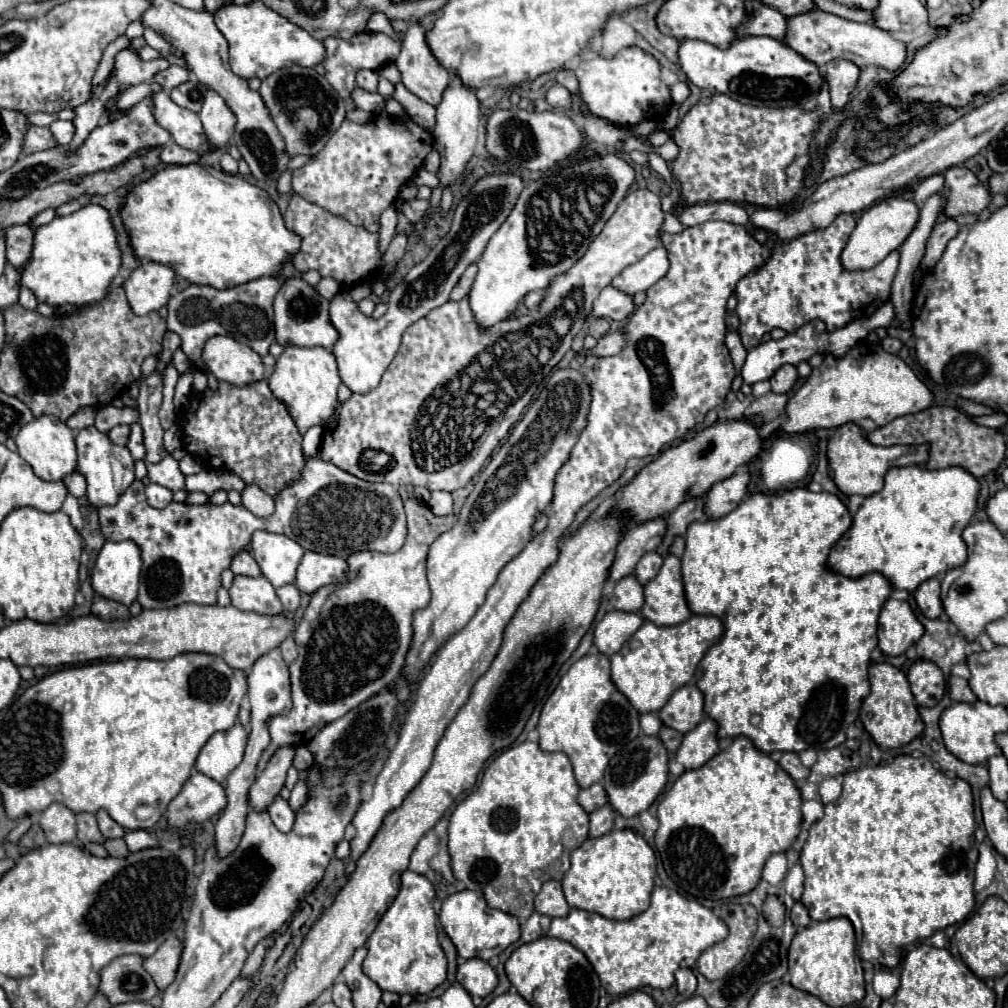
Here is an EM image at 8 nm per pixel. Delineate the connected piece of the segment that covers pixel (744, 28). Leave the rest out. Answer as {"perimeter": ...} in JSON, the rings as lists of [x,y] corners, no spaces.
{"perimeter":[[[757,7],[745,23],[741,23],[741,31],[737,35],[767,35],[773,39],[781,39],[785,35],[785,17],[773,7]]]}

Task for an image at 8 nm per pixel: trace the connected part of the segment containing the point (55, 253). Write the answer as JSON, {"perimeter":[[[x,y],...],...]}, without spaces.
{"perimeter":[[[85,205],[67,217],[55,217],[51,223],[37,227],[33,251],[21,267],[21,287],[35,293],[39,303],[47,305],[83,305],[101,301],[111,279],[119,273],[121,251],[109,213],[99,205]]]}

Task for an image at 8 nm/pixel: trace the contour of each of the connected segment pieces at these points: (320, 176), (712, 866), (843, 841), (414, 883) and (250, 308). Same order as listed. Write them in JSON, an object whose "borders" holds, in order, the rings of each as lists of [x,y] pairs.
{"borders":[[[[377,115],[375,121],[363,123],[363,125],[353,121],[343,121],[341,127],[331,135],[325,149],[319,155],[315,155],[311,161],[307,161],[301,169],[293,171],[293,191],[301,195],[305,201],[319,205],[321,209],[333,215],[345,217],[353,225],[379,233],[381,213],[397,201],[399,189],[421,169],[423,159],[431,149],[433,149],[431,133],[421,129],[417,123],[409,119]]],[[[735,737],[733,743],[719,751],[713,759],[709,759],[703,767],[693,769],[693,771],[685,771],[675,783],[673,787],[665,793],[665,797],[661,799],[659,807],[657,807],[657,819],[659,819],[659,829],[655,833],[655,847],[661,853],[663,859],[663,867],[667,871],[667,875],[673,879],[673,883],[689,897],[693,899],[727,899],[727,897],[737,897],[737,895],[745,895],[749,891],[753,891],[761,879],[761,869],[767,861],[769,855],[773,853],[783,853],[791,847],[791,843],[795,841],[795,837],[799,835],[799,827],[801,827],[801,793],[795,787],[793,779],[765,753],[757,751],[751,743],[751,739],[747,737]]],[[[903,755],[903,757],[899,757],[899,759],[895,759],[895,761],[890,763],[882,762],[877,765],[861,767],[861,769],[857,769],[857,771],[853,771],[853,773],[845,773],[843,775],[843,791],[841,791],[841,795],[839,795],[839,799],[837,801],[833,801],[833,803],[827,803],[825,805],[825,815],[823,815],[823,819],[819,819],[819,821],[815,821],[813,825],[811,825],[811,829],[809,829],[809,837],[807,837],[807,841],[805,841],[805,847],[803,847],[803,851],[801,851],[801,867],[803,867],[803,871],[805,871],[805,891],[803,891],[803,897],[801,897],[801,903],[809,909],[809,915],[811,919],[815,921],[824,921],[828,919],[833,919],[833,917],[847,917],[852,922],[853,925],[853,933],[855,933],[855,945],[857,942],[857,951],[855,947],[855,963],[857,963],[857,973],[863,977],[864,983],[864,972],[862,968],[862,960],[869,961],[869,963],[873,963],[873,965],[877,965],[877,967],[887,967],[887,969],[893,969],[893,967],[897,967],[899,965],[899,961],[901,961],[901,957],[903,957],[903,949],[909,945],[909,943],[915,943],[915,941],[919,941],[919,939],[927,939],[927,937],[931,937],[935,931],[941,931],[941,929],[945,929],[945,927],[949,927],[949,925],[955,925],[955,923],[961,923],[961,921],[965,921],[971,913],[974,911],[975,907],[975,891],[973,888],[974,883],[974,872],[975,871],[975,861],[977,861],[977,841],[975,841],[975,819],[973,819],[973,795],[971,795],[971,787],[969,787],[969,783],[965,783],[963,779],[959,779],[959,777],[955,777],[955,779],[949,779],[947,775],[943,775],[941,771],[937,771],[937,769],[933,769],[933,765],[931,765],[931,761],[927,759],[927,757],[923,757],[923,759],[913,759],[913,757],[907,757],[907,755]]],[[[405,871],[401,877],[401,891],[391,907],[381,917],[377,929],[369,937],[363,971],[379,989],[397,995],[429,995],[445,981],[447,959],[437,939],[437,915],[433,911],[435,889],[425,875]]],[[[275,277],[253,279],[231,289],[215,289],[189,285],[187,289],[171,295],[167,303],[167,329],[181,337],[181,349],[197,369],[205,369],[201,363],[201,349],[213,335],[227,335],[257,351],[261,357],[267,355],[269,345],[275,341],[273,329],[273,299],[281,283]]]]}

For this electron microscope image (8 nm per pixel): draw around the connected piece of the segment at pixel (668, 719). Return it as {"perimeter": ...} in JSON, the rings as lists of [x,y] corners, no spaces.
{"perimeter":[[[685,685],[677,689],[659,711],[659,717],[665,727],[671,727],[679,733],[691,731],[705,717],[701,691],[695,685]]]}

